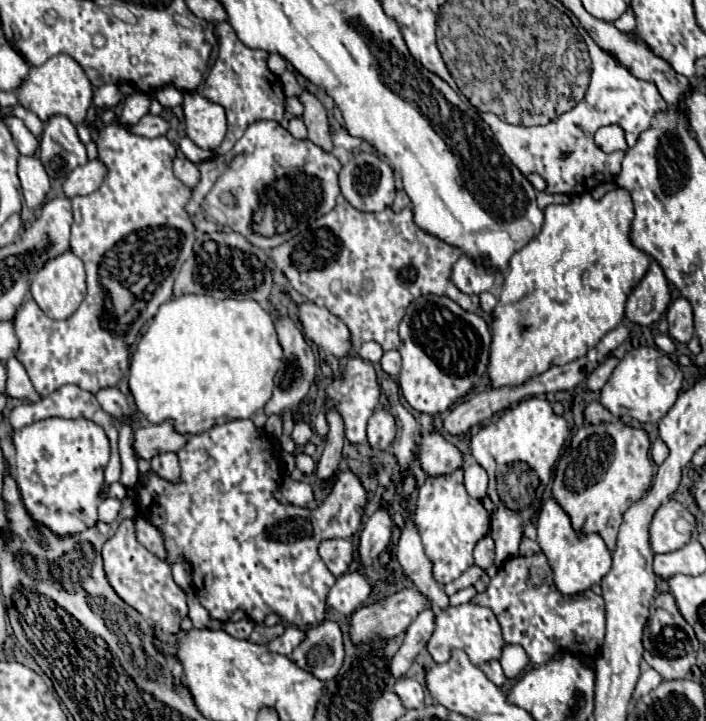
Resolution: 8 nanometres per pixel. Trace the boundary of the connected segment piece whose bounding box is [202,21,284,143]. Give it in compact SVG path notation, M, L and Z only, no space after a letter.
M228 21L216 23L216 37L218 37L218 57L212 65L202 95L214 103L220 103L228 115L228 133L226 139L236 143L248 125L260 119L282 121L284 117L284 89L278 75L272 75L268 69L268 51L250 49L240 43L236 33L232 31Z

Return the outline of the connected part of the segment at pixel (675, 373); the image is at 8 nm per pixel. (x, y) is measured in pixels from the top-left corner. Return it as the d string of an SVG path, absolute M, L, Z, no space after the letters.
M640 347L626 353L616 365L612 377L600 391L600 403L622 419L634 419L640 423L658 423L674 405L682 387L682 371L662 351L654 347Z

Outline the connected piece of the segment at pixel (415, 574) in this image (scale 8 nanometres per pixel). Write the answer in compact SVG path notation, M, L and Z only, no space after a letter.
M414 521L406 523L402 537L398 541L398 561L414 581L414 585L432 601L434 609L448 607L448 595L442 587L432 579L432 565L424 555L424 547L420 543L420 535L416 533Z

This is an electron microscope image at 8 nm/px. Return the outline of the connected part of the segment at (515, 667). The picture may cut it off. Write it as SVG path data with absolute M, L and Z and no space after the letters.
M506 645L502 649L502 657L500 657L500 665L504 669L504 675L508 679L518 677L524 667L528 665L528 655L524 653L524 649L520 649L520 645Z

